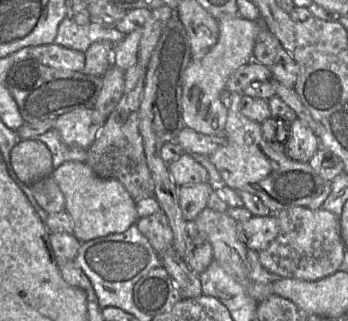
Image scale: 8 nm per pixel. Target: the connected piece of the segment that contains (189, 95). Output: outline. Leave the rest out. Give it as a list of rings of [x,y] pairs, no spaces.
[[[236,16],[219,19],[219,38],[217,43],[201,59],[192,59],[183,74],[182,107],[186,127],[204,135],[223,135],[227,107],[221,94],[226,89],[229,76],[240,66],[253,60],[253,49],[261,28],[260,21]]]

